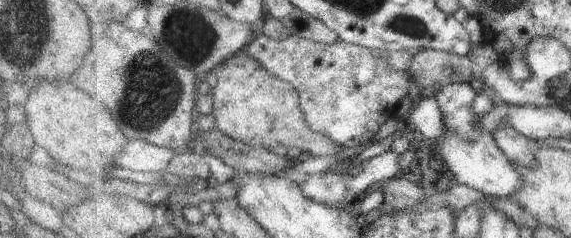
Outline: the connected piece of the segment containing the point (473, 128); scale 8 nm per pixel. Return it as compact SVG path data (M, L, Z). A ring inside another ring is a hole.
M459 82L446 84L435 96L447 125L447 133L433 140L435 155L456 176L457 184L472 187L489 196L509 199L523 185L523 177L519 175L515 163L499 147L493 133L487 133L479 127L479 117L473 111L477 91L469 83Z

